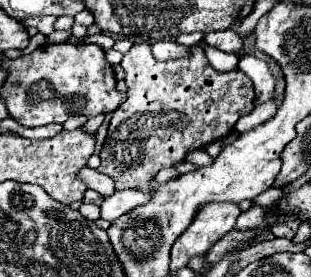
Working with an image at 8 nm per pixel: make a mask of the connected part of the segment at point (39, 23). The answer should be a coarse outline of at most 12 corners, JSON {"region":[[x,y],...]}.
{"region":[[30,17],[26,27],[36,27],[48,35],[54,31],[56,17]]}

